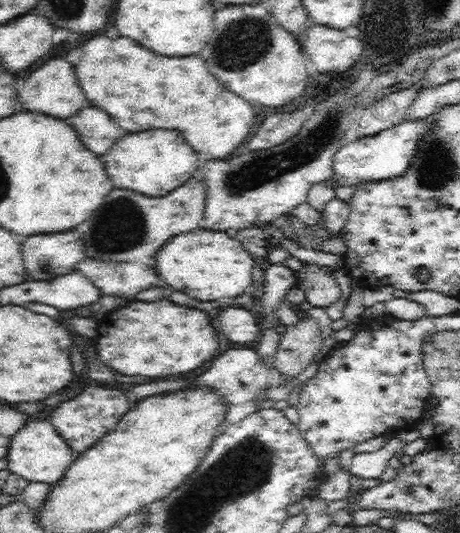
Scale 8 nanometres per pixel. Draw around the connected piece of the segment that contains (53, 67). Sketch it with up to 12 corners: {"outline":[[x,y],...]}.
{"outline":[[67,56],[43,58],[18,92],[59,118],[89,104]]}

